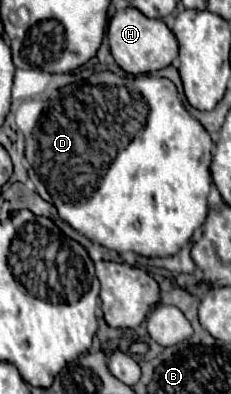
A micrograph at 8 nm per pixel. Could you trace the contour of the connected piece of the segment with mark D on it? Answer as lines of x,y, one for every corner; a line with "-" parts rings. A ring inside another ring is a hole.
101,71
101,73
93,73
89,79
81,79
81,81
69,81
69,83
61,83
63,77
57,77
57,91
49,97
47,101
47,109
43,111
39,123
33,129
33,141
35,141
35,149
31,153
27,153
27,173
31,177
31,181
35,183
37,193
47,199
49,203
55,205
55,209
59,211
59,217
65,219
75,231
79,231
81,235
89,237
91,241
109,247
117,253
125,253
125,251
133,251
137,255
145,255
145,257
169,257
175,255
183,245
189,243
193,231
197,227
201,227
207,219
207,197
209,197
209,189
211,189
211,173
209,173
209,165
211,165
211,151
213,151
213,141
211,135
207,133
207,129
195,119
191,117
191,113
183,107
177,87
163,77
151,77
151,75
115,75
111,71

